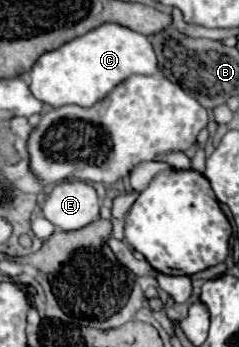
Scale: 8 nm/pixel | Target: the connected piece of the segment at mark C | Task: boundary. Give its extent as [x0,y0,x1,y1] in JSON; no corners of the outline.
[31,24,159,108]

